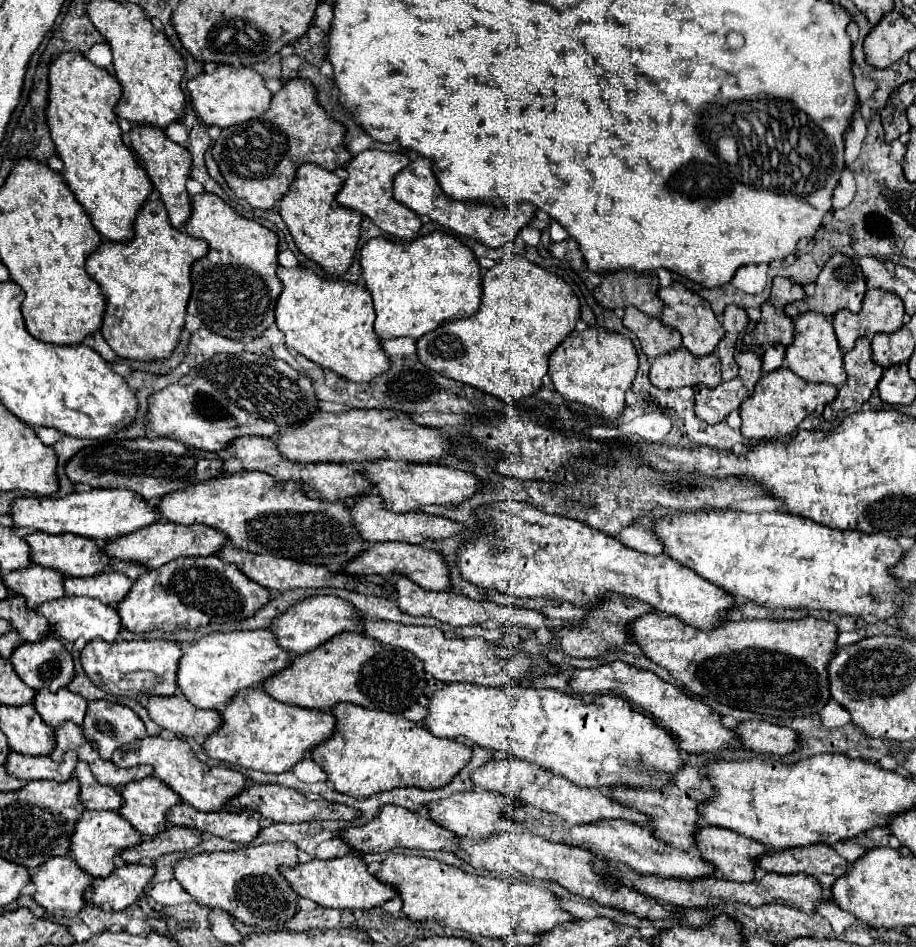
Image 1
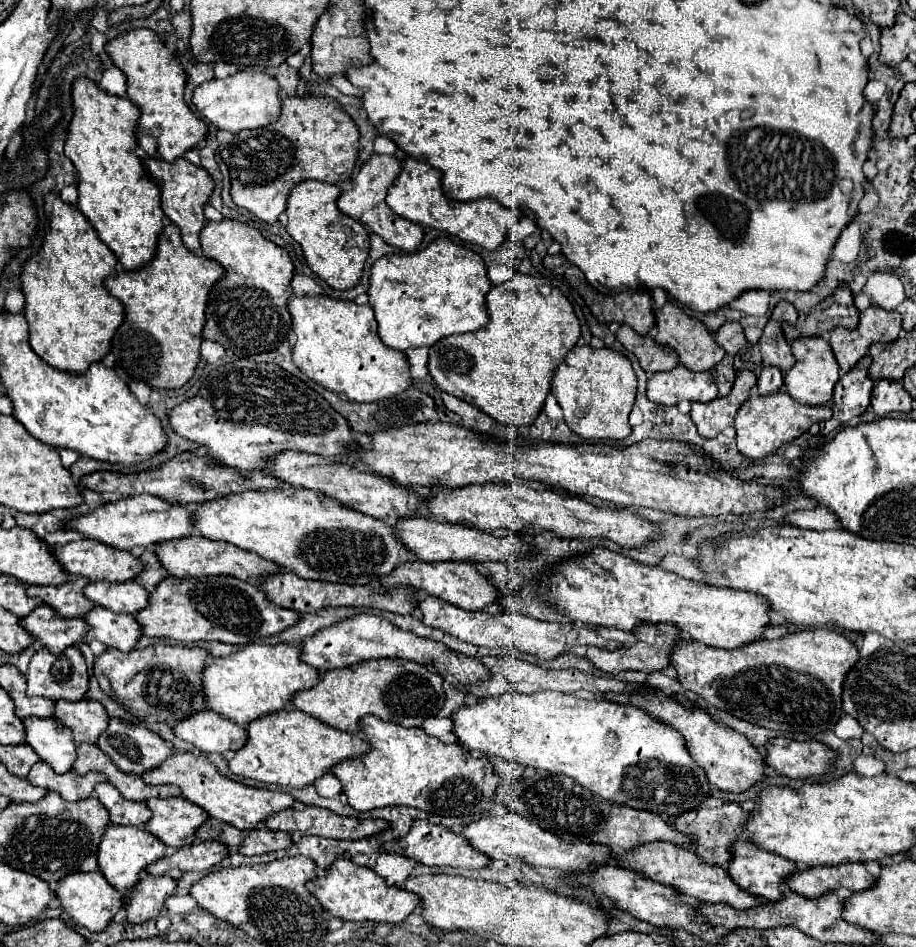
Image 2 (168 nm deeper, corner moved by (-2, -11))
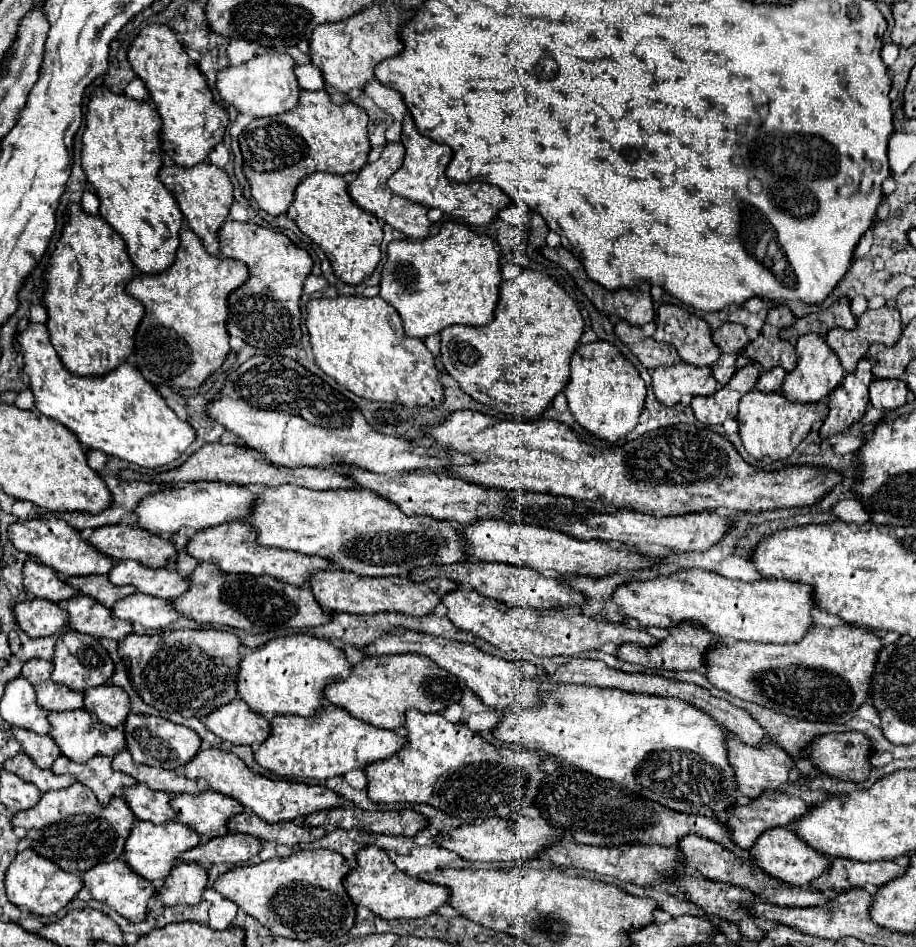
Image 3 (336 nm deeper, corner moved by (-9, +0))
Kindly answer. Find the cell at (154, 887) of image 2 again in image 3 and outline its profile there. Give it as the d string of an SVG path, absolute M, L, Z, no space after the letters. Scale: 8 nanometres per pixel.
M178 864L166 884L158 888L158 900L164 906L198 904L208 886L208 870L200 864Z

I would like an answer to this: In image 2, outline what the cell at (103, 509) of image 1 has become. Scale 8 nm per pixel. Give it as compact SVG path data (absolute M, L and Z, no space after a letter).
M133 495L117 499L113 503L99 505L87 515L73 517L65 523L65 529L77 531L85 539L95 539L109 547L129 551L133 547L149 547L167 539L187 537L189 531L193 529L193 521L191 511L185 509L183 505L173 505L153 495Z

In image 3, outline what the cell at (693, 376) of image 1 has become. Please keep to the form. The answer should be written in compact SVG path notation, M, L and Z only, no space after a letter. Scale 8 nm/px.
M686 362L662 366L652 372L652 390L660 404L676 406L684 394L708 396L716 392L716 380L710 368L696 368Z

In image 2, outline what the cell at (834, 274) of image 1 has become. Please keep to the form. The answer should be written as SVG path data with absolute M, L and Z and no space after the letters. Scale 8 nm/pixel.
M847 283L839 285L833 295L829 295L827 299L823 299L823 301L817 303L815 307L811 307L809 315L805 317L805 321L803 321L803 325L801 325L801 335L827 337L829 331L835 329L835 327L839 327L839 325L843 325L843 327L847 327L847 329L855 329L855 327L859 325L859 311L857 311L857 307L855 307L855 303L853 303L853 293L851 293L851 289L849 289Z

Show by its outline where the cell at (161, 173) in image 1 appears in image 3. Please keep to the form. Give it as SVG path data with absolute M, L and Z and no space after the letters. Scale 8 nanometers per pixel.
M200 162L198 166L192 166L190 170L182 166L170 166L160 170L162 182L168 186L172 196L176 198L190 230L202 240L204 248L212 256L220 256L220 242L218 242L218 230L226 222L230 214L230 204L234 202L234 188L228 178L228 174L222 168L216 168L210 162Z

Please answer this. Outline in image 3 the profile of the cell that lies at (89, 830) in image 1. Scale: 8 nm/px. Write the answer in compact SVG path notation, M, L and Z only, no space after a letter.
M136 822L130 838L126 840L126 848L124 848L124 858L130 864L130 868L134 872L138 872L140 876L148 878L148 880L164 880L170 876L172 868L178 862L178 856L190 848L196 848L200 844L200 834L196 830L192 830L190 826L182 824L182 822L166 822L166 824L152 824L152 822Z

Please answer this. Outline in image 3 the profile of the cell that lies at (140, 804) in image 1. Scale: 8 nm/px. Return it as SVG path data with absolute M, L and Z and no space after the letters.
M208 790L200 794L176 794L172 798L172 808L176 810L176 820L190 824L204 838L226 836L228 820L244 810L244 806L220 792Z

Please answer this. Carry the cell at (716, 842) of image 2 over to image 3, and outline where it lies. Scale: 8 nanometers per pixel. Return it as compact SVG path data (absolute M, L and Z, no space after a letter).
M766 792L748 806L734 806L730 814L730 834L734 842L750 850L758 836L776 826L790 826L808 812L808 804L800 798L786 796L784 792Z

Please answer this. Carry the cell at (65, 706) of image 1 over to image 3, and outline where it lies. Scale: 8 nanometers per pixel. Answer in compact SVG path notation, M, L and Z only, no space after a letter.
M102 684L86 690L84 708L96 712L102 724L116 728L124 724L126 716L130 714L130 696L120 686Z

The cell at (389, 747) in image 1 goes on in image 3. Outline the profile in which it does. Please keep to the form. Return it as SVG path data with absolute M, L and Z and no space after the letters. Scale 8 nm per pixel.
M408 710L406 724L408 728L408 744L394 754L390 760L374 762L366 768L368 774L368 798L380 804L394 802L418 802L430 804L454 818L462 818L466 822L474 822L478 818L506 818L512 812L520 812L526 806L532 806L534 798L540 792L540 786L546 774L540 768L542 758L538 752L530 752L524 748L496 748L486 742L478 732L470 730L466 724L448 722L442 714L426 714L418 710Z

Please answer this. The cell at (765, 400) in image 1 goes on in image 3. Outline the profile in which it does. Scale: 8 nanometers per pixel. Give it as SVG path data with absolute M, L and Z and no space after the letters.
M750 390L740 400L738 410L738 434L746 448L746 452L756 460L784 460L788 458L796 446L808 436L814 422L826 418L828 404L814 402L814 404L794 404L788 402L782 394L762 394L758 390Z

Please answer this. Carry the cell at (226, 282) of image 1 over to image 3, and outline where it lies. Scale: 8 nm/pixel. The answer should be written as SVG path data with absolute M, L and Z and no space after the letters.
M228 220L220 232L220 252L224 258L240 260L248 266L250 278L242 288L234 290L228 298L230 336L238 336L250 346L272 350L296 346L302 338L300 330L300 296L302 284L308 278L314 262L310 254L290 242L288 236L260 228L256 224L240 224Z

